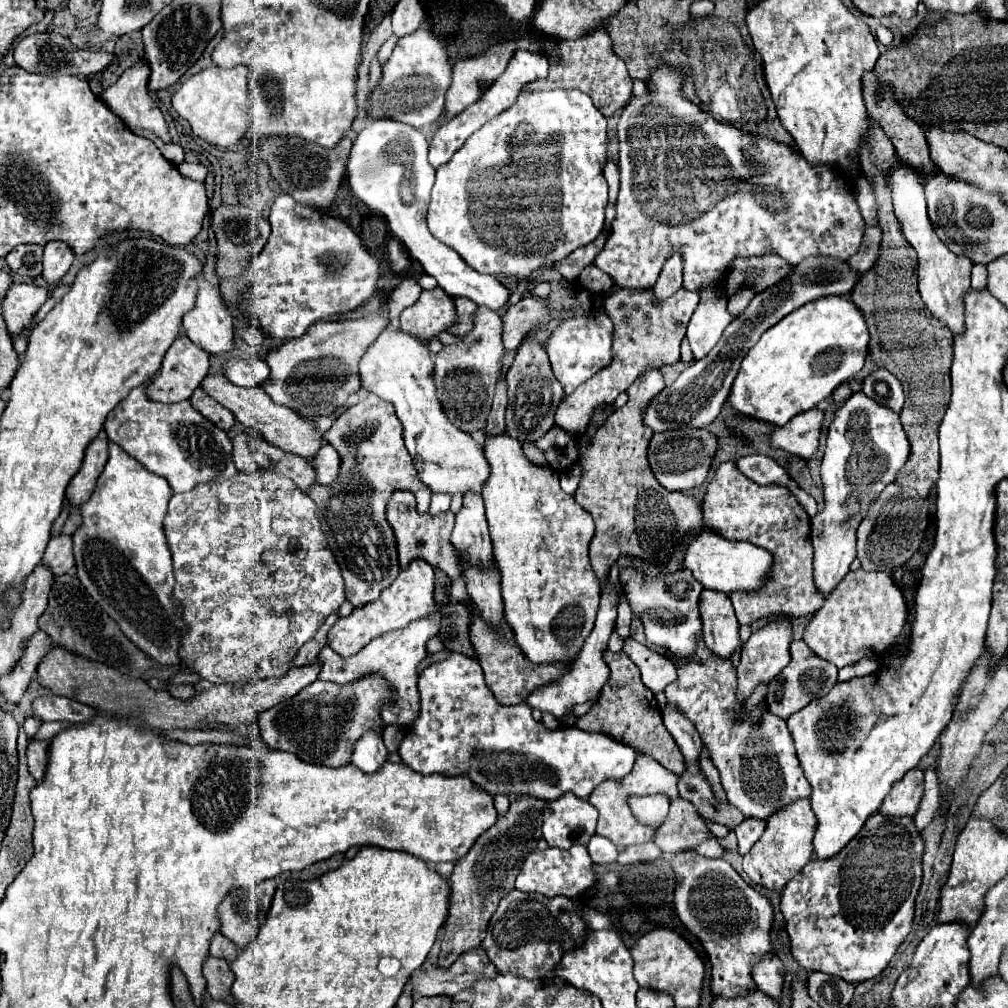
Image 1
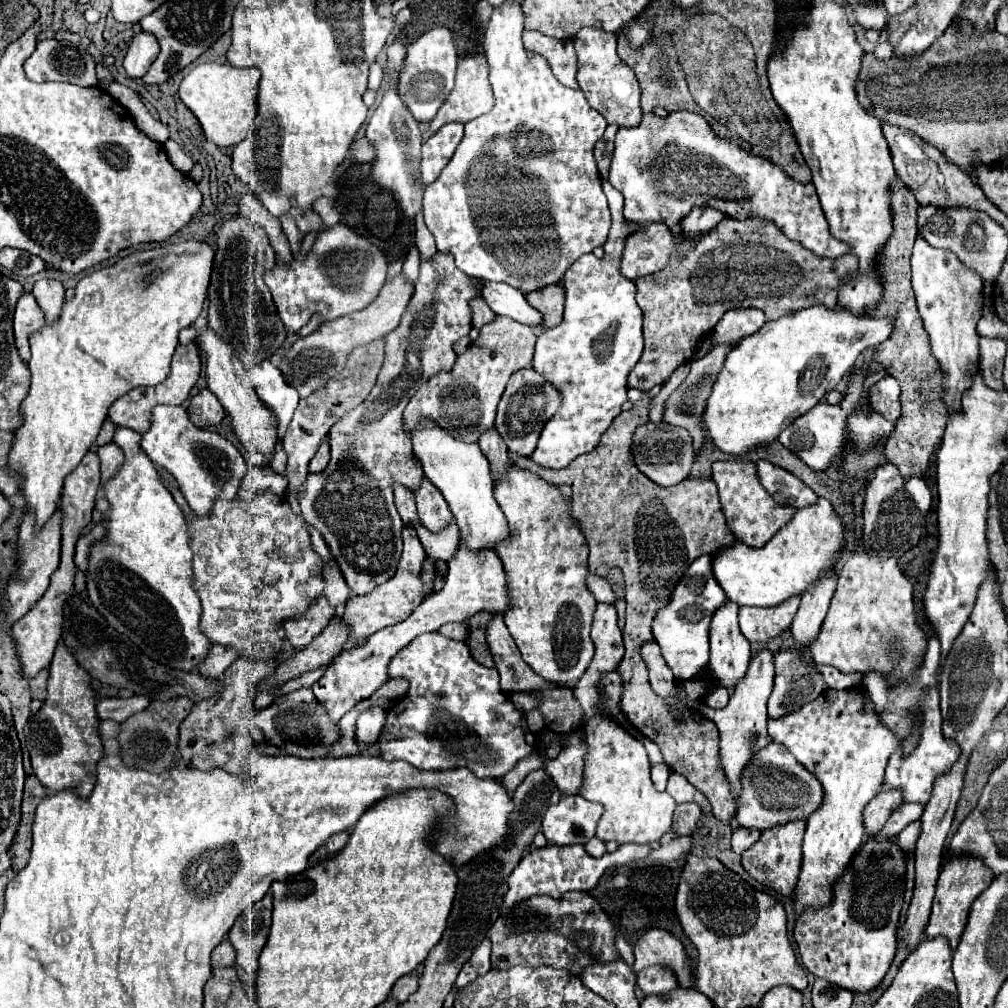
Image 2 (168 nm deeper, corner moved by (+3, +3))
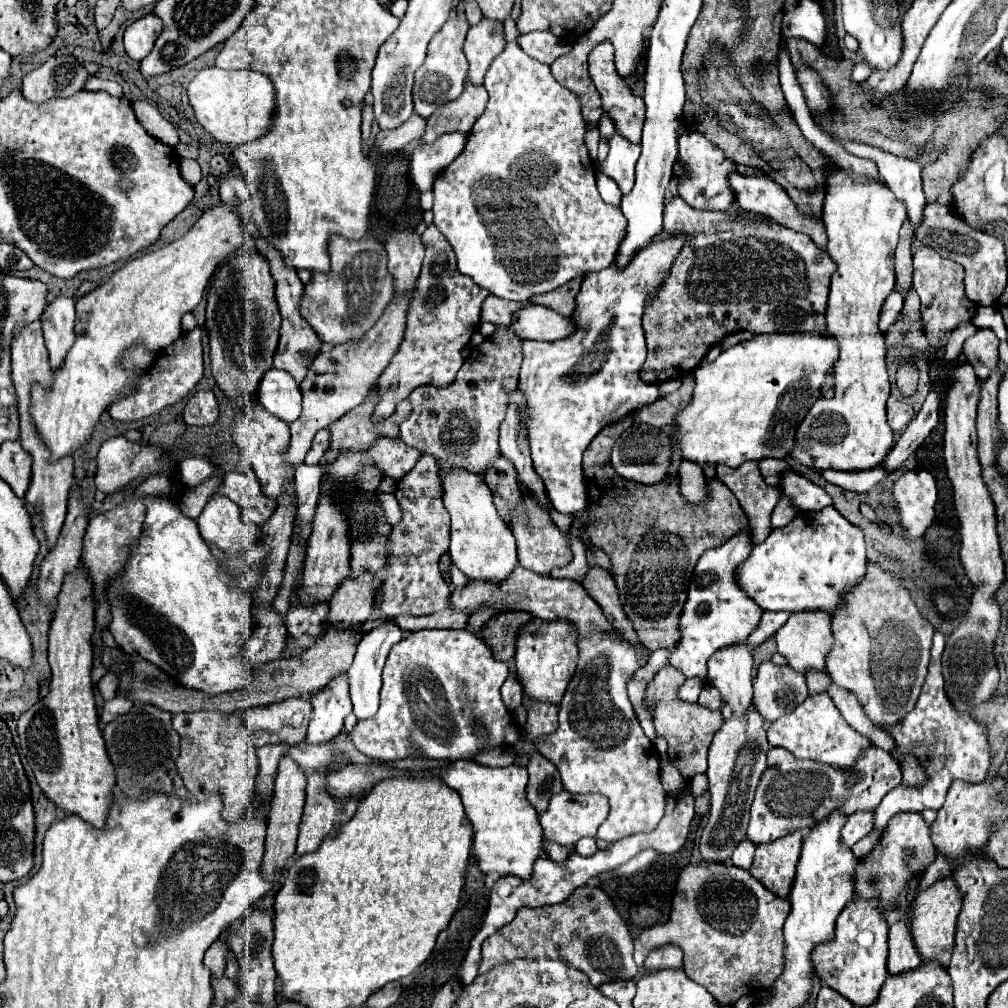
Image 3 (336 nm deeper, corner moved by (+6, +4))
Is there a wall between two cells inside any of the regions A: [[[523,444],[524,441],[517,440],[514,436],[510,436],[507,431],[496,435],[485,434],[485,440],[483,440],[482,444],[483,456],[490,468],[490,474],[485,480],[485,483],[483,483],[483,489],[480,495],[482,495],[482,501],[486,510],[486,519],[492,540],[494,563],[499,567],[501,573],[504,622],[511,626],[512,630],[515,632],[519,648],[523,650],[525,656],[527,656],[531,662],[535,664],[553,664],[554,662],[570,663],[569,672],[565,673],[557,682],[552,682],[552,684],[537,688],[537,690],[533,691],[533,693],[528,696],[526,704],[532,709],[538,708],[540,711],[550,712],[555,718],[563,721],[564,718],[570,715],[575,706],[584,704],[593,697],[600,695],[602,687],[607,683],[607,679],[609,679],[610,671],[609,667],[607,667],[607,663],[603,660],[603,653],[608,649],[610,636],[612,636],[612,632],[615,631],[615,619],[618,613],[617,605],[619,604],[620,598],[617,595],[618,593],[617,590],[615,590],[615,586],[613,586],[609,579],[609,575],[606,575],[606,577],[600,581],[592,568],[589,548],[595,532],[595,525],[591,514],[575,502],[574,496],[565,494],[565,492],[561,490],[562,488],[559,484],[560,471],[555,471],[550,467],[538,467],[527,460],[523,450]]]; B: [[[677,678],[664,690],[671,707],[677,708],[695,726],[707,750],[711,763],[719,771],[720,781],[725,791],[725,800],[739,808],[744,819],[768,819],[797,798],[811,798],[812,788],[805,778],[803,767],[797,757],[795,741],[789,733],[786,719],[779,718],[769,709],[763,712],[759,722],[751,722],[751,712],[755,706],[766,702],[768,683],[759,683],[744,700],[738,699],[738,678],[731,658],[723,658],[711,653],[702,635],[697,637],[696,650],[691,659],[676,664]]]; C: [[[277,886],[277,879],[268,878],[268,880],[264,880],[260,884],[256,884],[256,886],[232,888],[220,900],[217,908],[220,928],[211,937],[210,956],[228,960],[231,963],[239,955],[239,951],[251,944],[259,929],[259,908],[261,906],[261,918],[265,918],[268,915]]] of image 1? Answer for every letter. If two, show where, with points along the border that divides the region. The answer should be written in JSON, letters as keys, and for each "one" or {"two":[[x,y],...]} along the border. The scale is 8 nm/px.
{"A":{"two":[[602,581],[592,630],[584,639],[571,663]]},"B":"one","C":{"two":[[217,931],[220,931],[241,949]]}}

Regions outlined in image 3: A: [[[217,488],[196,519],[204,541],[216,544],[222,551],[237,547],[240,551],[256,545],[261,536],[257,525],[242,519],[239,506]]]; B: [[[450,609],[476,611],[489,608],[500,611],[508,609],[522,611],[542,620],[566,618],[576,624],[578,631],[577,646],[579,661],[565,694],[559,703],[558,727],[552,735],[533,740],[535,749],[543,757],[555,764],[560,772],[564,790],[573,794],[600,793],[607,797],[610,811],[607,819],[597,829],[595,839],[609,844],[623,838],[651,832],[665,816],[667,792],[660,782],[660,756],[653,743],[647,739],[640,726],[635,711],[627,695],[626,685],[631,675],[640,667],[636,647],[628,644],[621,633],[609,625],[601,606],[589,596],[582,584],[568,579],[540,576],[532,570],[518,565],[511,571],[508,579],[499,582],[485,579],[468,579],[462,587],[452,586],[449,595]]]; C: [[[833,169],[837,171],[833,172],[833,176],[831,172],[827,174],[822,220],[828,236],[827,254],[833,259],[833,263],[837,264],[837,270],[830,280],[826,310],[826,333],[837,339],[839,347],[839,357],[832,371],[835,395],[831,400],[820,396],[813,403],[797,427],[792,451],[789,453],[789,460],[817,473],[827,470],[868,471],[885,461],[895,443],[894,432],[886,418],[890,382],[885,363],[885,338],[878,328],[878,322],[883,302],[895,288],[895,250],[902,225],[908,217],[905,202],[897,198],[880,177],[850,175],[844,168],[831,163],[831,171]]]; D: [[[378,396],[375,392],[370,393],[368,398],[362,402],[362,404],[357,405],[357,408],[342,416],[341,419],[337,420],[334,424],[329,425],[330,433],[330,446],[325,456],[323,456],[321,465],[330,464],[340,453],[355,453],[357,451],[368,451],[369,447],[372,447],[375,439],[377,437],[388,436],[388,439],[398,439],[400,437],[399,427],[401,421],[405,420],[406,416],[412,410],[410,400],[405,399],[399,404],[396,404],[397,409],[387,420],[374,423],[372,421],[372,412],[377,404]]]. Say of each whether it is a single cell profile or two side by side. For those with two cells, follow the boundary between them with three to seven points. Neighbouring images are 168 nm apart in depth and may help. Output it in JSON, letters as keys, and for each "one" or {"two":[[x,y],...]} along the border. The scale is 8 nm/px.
{"A":"one","B":"one","C":"one","D":"one"}

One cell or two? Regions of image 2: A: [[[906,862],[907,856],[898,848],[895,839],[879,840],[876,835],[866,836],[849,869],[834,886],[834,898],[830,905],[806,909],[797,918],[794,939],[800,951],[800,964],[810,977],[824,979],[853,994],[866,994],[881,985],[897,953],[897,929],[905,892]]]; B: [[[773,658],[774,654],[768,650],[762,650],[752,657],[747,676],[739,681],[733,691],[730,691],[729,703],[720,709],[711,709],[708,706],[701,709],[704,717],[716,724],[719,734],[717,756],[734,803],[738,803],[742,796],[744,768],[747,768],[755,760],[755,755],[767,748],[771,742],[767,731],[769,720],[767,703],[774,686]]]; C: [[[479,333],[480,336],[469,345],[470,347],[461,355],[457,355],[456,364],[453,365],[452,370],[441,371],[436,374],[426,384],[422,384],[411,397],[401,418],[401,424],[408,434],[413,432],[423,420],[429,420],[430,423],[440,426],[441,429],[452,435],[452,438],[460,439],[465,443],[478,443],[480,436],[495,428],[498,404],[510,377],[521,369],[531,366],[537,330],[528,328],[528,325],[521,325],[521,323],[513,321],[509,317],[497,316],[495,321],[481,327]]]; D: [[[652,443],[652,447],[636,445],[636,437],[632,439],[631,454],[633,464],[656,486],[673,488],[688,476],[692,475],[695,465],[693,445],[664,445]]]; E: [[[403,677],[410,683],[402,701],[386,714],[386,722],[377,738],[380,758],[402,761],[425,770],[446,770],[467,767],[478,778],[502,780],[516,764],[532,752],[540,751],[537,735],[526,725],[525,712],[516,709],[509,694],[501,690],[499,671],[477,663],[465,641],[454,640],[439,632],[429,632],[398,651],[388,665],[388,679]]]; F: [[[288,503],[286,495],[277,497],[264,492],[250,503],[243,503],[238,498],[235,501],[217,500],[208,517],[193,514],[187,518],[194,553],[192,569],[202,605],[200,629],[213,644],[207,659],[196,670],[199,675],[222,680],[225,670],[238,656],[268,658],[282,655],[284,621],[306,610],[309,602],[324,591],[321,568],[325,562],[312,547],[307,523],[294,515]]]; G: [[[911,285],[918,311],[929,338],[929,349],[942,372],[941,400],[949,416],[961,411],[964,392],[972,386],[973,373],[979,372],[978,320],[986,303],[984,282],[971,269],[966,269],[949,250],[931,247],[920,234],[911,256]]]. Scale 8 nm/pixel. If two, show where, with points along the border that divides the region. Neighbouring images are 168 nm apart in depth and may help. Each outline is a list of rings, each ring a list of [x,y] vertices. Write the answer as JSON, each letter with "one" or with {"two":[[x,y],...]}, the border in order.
{"A":"one","B":"one","C":"one","D":"one","E":"one","F":{"two":[[213,644],[219,643],[232,646],[239,655]]},"G":"one"}

